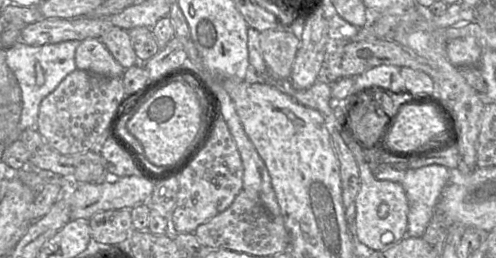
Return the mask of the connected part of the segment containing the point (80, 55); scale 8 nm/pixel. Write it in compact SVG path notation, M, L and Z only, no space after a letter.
M99 38L80 42L75 52L75 63L77 69L105 77L122 77L125 71Z

